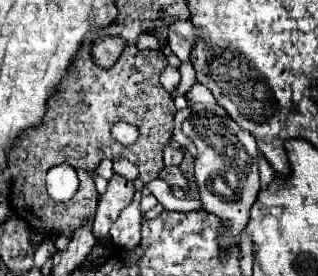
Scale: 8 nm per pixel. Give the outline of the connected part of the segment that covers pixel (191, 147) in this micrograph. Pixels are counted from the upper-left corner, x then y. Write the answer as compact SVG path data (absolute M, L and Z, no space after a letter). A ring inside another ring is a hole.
M183 110L177 111L178 115L180 114L181 117L179 119L179 122L175 122L175 116L174 116L174 130L172 134L172 139L177 141L180 144L180 147L185 147L189 153L195 157L197 155L197 149L195 148L195 145L191 142L189 138L183 134L182 131L182 123L183 123Z

